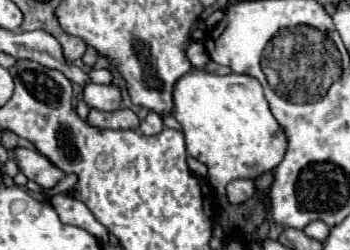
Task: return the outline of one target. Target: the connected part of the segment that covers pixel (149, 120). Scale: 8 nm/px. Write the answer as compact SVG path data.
M152 111L148 113L148 117L138 127L138 131L144 133L144 135L158 135L162 129L164 129L164 123L162 123L160 115L158 113L152 113Z

